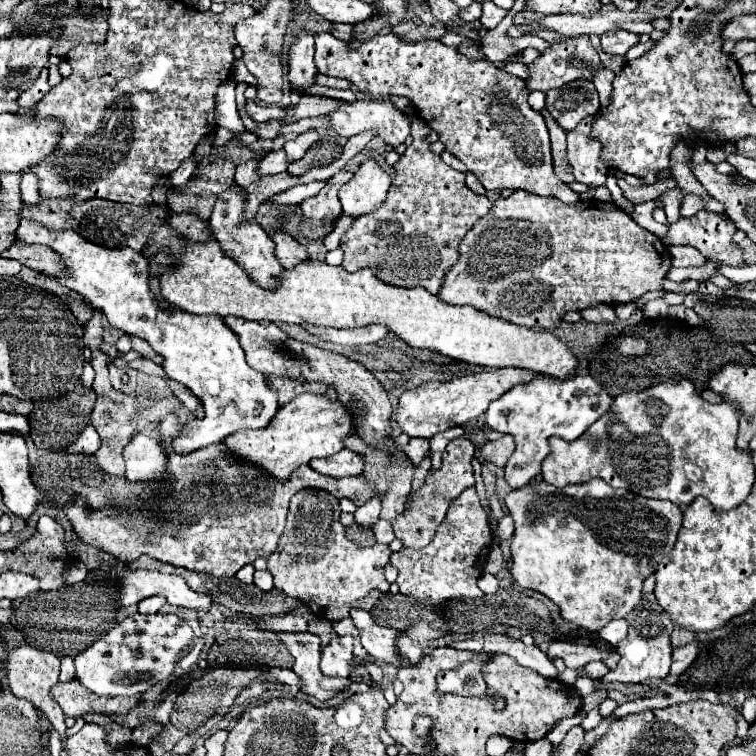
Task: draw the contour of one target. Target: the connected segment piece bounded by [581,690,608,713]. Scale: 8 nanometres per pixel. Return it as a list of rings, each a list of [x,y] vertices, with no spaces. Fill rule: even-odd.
[[[595,690],[593,693],[583,697],[581,710],[586,713],[599,705],[606,698],[608,698],[606,690]]]

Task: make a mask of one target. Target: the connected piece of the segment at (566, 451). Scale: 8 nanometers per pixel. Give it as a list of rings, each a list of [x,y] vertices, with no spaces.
[[[681,380],[677,384],[665,382],[641,392],[625,392],[615,398],[609,414],[603,414],[585,434],[581,434],[581,438],[577,438],[577,442],[551,438],[551,454],[543,462],[543,480],[553,486],[567,486],[601,478],[611,488],[625,488],[643,498],[669,500],[677,506],[687,506],[697,496],[705,496],[713,506],[731,510],[749,496],[755,482],[755,466],[751,464],[751,454],[739,452],[735,448],[737,430],[737,410],[733,410],[733,406],[727,402],[705,402],[689,380]]]

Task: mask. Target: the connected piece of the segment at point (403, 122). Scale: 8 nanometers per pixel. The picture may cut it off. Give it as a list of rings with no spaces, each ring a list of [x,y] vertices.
[[[365,100],[345,102],[329,114],[331,130],[339,136],[351,138],[365,130],[377,130],[385,144],[397,148],[411,132],[409,120],[389,100]]]

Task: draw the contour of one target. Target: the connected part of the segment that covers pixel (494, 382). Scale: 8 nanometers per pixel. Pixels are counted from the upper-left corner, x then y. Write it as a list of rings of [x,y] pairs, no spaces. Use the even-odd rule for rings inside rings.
[[[499,368],[489,372],[479,372],[471,376],[461,376],[451,382],[423,382],[421,386],[407,390],[399,398],[395,422],[401,426],[401,430],[407,436],[419,436],[419,438],[431,438],[437,432],[445,432],[453,426],[463,426],[473,418],[479,418],[485,414],[487,406],[501,398],[507,390],[511,390],[517,384],[527,384],[535,380],[535,372],[523,370],[523,368]]]

